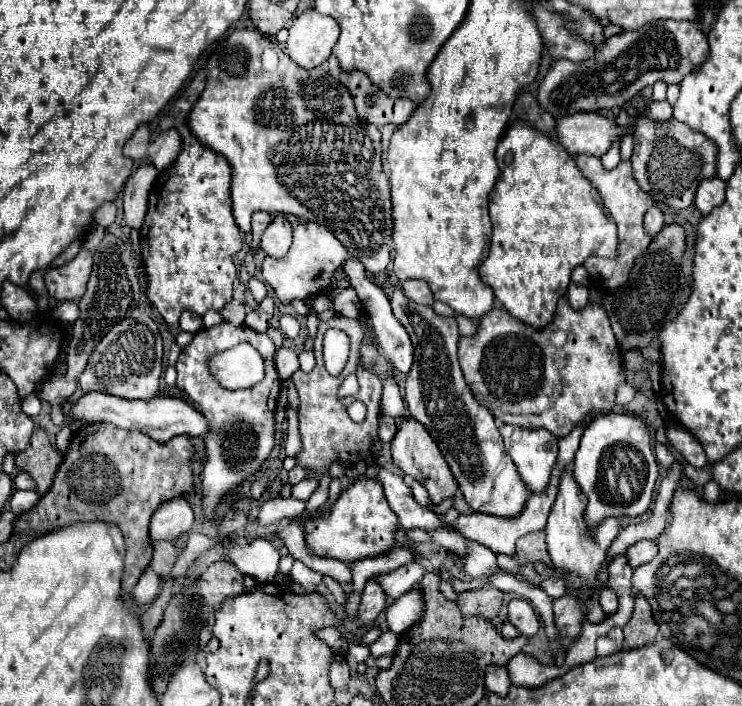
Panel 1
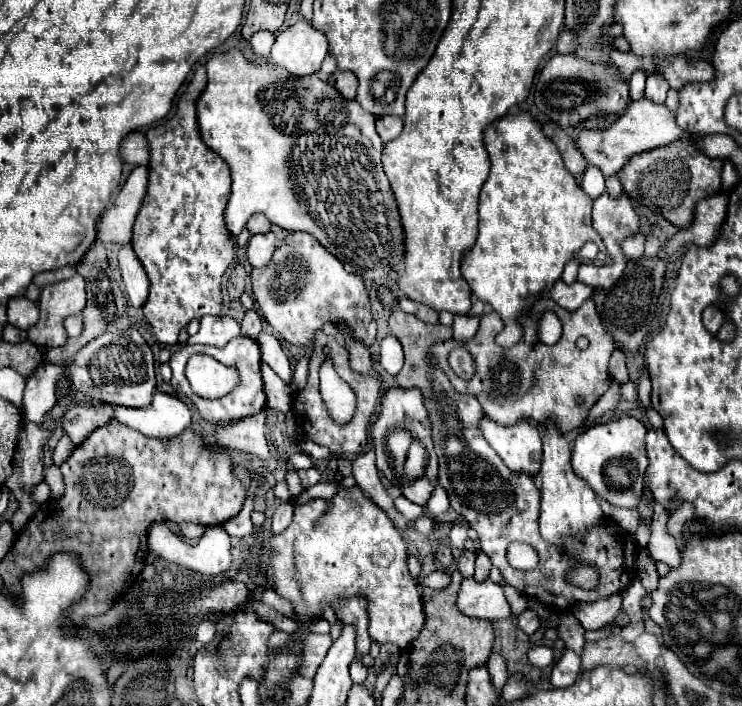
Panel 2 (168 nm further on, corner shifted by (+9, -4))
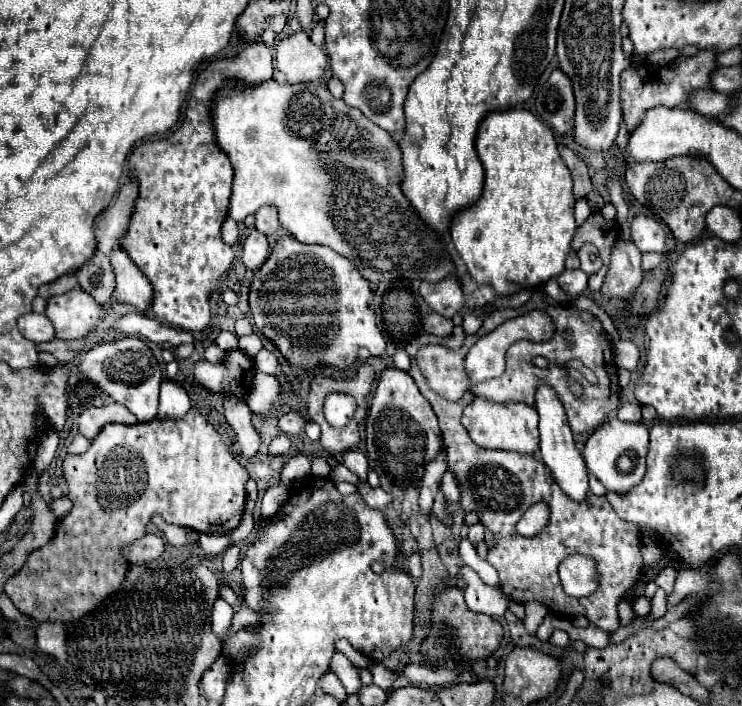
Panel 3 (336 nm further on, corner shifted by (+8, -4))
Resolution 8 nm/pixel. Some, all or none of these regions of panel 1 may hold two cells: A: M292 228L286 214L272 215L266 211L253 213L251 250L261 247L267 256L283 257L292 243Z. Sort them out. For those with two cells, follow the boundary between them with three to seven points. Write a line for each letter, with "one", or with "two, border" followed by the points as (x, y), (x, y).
A: two, border (273, 215), (260, 236), (260, 246)

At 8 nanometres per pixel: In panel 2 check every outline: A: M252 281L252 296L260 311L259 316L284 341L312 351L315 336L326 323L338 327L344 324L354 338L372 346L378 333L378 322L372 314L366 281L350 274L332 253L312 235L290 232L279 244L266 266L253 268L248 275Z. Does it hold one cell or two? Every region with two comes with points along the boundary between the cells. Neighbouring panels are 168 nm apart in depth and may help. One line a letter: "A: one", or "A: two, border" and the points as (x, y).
A: one

